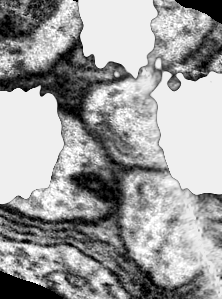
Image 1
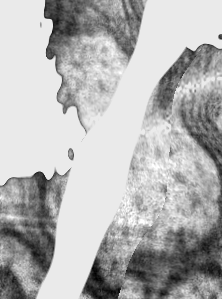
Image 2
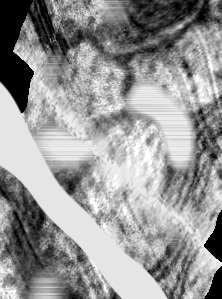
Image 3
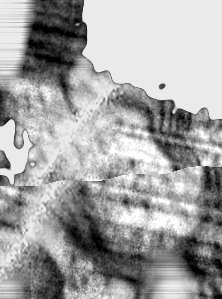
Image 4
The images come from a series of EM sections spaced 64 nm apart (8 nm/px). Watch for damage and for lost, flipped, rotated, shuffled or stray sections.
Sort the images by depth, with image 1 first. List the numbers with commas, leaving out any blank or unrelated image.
1, 3, 4, 2

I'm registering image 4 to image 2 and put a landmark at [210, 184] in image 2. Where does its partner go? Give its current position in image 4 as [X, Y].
[190, 185]

